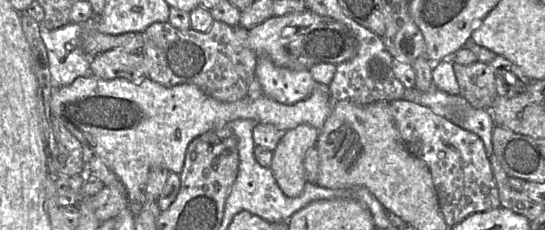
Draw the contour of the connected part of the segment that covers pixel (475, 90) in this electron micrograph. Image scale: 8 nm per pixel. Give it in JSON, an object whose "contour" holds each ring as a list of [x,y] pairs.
{"contour":[[[475,61],[462,65],[453,63],[459,92],[474,108],[488,110],[498,97],[495,88],[495,73],[489,63]]]}

